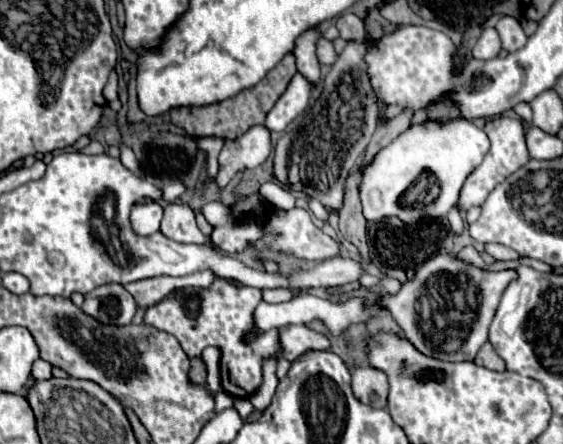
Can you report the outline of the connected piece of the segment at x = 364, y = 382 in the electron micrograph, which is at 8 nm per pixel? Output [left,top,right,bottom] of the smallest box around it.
[353,367,387,409]

